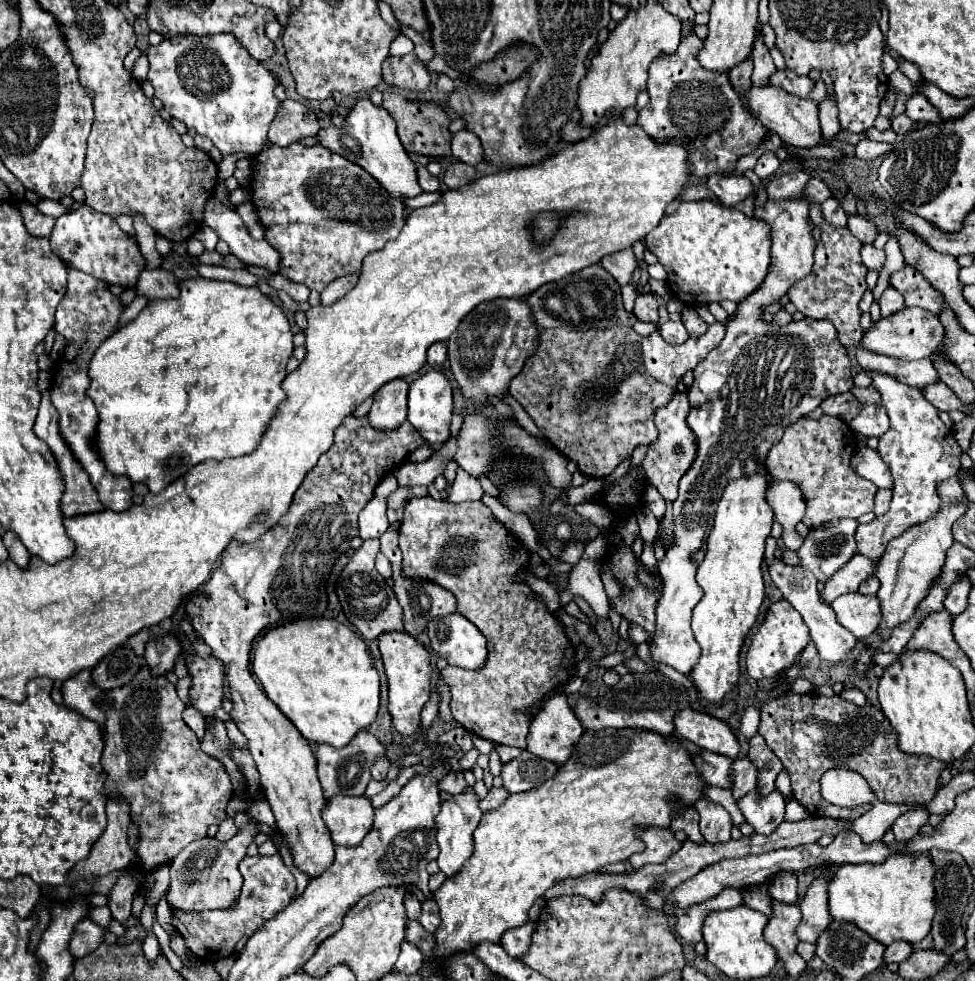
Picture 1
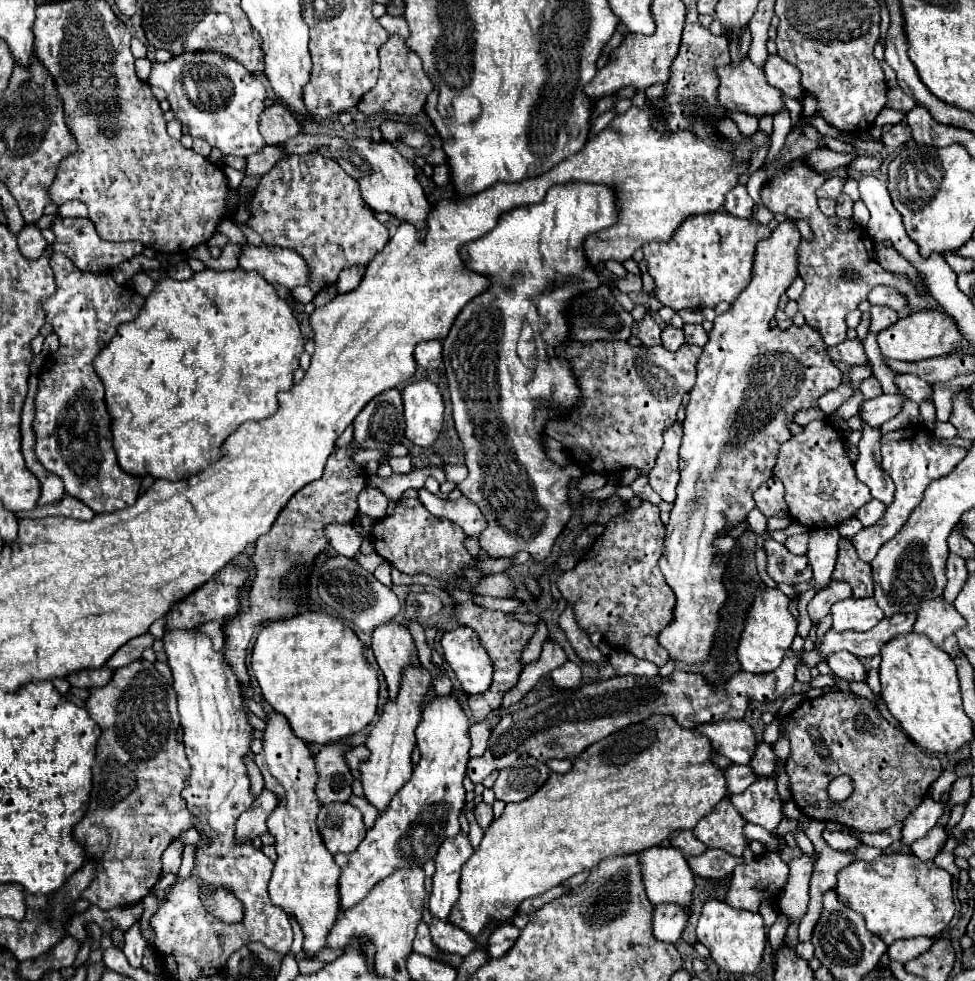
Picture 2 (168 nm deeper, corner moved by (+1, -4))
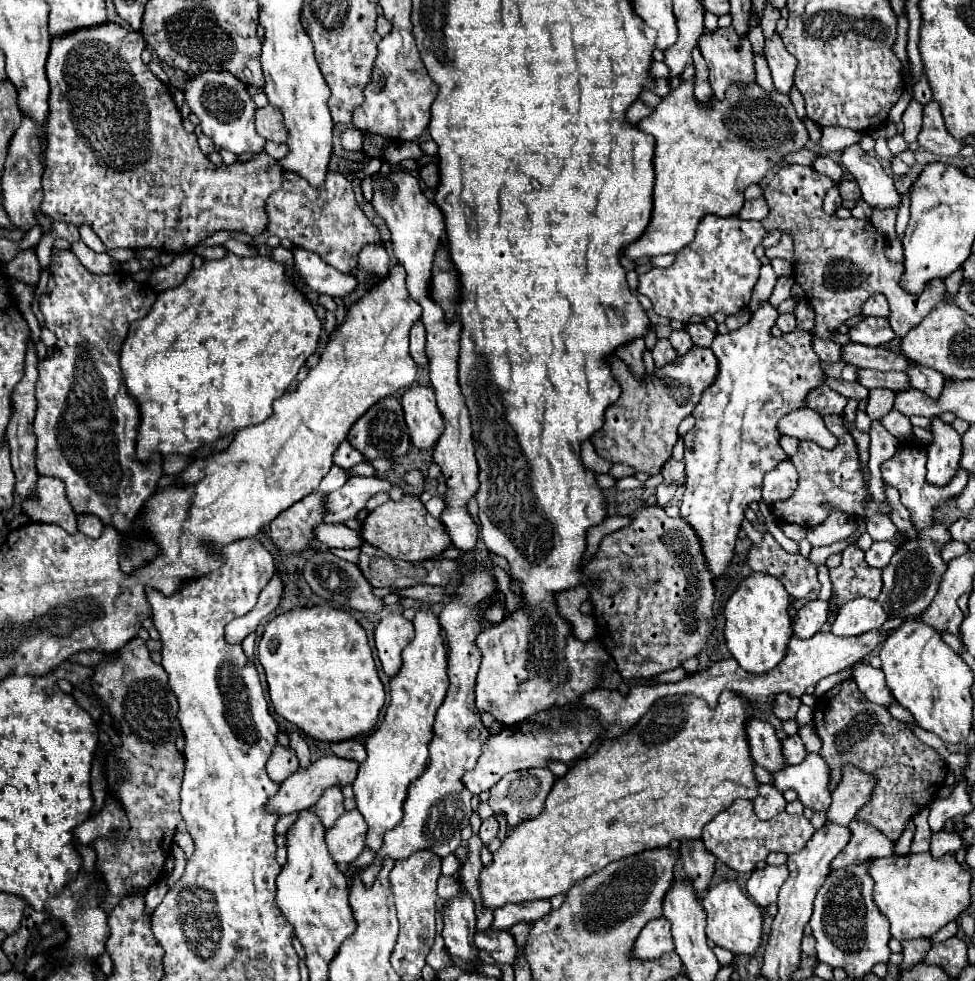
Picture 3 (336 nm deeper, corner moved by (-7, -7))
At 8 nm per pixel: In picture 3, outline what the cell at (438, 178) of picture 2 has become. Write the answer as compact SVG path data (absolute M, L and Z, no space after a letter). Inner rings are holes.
M436 163L424 165L422 171L420 171L420 177L426 181L428 187L432 187L432 189L438 187L438 181L440 181L440 169L438 169L438 165Z

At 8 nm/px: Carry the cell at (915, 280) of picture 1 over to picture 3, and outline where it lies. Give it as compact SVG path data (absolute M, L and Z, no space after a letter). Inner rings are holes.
M880 293L872 295L872 297L864 303L862 313L864 313L864 315L874 315L874 317L888 317L888 315L890 315L890 307L888 307L886 297L882 297Z

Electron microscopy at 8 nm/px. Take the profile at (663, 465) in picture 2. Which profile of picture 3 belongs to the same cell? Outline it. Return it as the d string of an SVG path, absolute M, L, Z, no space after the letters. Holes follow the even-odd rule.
M670 457L662 465L662 477L664 477L664 483L682 487L684 485L684 463L678 461L678 459L674 459L674 457Z

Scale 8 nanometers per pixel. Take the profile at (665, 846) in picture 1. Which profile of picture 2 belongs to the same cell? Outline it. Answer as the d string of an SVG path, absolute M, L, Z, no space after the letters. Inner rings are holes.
M654 846L650 850L644 850L638 856L640 856L640 866L642 866L642 876L644 876L648 900L654 906L658 906L658 904L678 904L690 916L692 914L692 892L694 892L696 884L694 884L694 874L692 874L686 858L682 854L678 854L678 850L674 850L672 846L668 846L668 848Z

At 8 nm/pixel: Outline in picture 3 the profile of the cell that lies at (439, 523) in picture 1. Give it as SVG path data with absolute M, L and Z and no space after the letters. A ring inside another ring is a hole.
M408 493L400 501L386 501L382 507L374 509L362 525L362 539L382 549L388 557L410 563L440 557L446 549L452 547L452 541L440 519L434 519L426 511L422 501L416 495L408 495Z

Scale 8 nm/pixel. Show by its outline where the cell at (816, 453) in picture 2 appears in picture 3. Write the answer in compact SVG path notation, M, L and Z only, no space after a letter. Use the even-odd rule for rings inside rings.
M826 415L824 419L828 421L828 431L836 435L838 445L834 449L822 449L812 441L800 441L798 453L790 457L792 465L800 475L798 487L788 501L772 505L772 513L776 519L784 523L796 523L806 529L816 527L826 519L826 513L830 511L824 503L832 503L832 507L840 509L846 515L854 515L854 517L866 515L866 507L864 507L866 489L864 489L862 471L858 465L858 451L854 445L854 437L842 427L842 419L838 415Z

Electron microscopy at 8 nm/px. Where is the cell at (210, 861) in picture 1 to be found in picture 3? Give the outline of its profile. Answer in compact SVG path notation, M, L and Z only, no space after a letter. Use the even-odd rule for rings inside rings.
M336 755L330 757L320 757L318 761L310 763L308 767L300 767L296 773L292 773L278 789L278 793L274 797L270 797L270 801L266 803L266 811L270 813L278 813L278 817L288 815L288 813L298 813L302 809L314 807L320 799L320 795L324 793L324 789L332 787L332 785L348 785L354 781L358 773L358 763L356 761L348 761L348 759L340 759Z

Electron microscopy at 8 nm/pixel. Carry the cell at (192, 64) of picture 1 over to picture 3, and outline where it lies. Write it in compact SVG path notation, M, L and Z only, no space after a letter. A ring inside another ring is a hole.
M198 73L198 77L186 81L184 97L190 111L200 119L202 133L214 141L216 149L228 149L234 155L256 155L264 151L266 139L260 137L254 127L256 103L248 93L248 85L242 85L238 77L230 77L230 73Z

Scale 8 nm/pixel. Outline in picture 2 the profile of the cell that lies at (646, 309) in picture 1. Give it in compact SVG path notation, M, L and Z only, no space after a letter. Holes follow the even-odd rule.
M646 314L646 318L642 322L636 322L632 326L632 336L640 338L644 346L656 346L656 344L660 344L660 328L652 320L650 314Z

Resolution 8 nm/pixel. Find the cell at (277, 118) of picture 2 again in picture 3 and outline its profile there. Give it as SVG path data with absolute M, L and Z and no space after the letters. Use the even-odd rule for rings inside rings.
M266 105L256 111L256 131L274 143L286 143L286 125L282 121L282 113L274 109L274 105Z

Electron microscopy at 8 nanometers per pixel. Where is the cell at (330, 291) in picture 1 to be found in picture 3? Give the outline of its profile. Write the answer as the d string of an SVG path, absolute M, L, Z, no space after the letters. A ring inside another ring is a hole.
M366 245L358 255L356 279L360 285L366 285L366 273L388 273L390 257L384 247Z

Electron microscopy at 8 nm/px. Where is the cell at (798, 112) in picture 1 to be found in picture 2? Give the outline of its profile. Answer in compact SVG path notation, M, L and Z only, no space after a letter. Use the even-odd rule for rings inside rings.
M748 56L740 64L728 64L728 66L718 68L716 74L718 74L718 80L720 80L716 100L726 110L740 110L740 112L746 112L746 114L752 114L752 116L760 118L760 114L772 114L774 116L776 110L784 108L784 104L780 100L782 92L774 90L774 86L770 86L766 82L766 76L762 74L762 68L754 66Z

